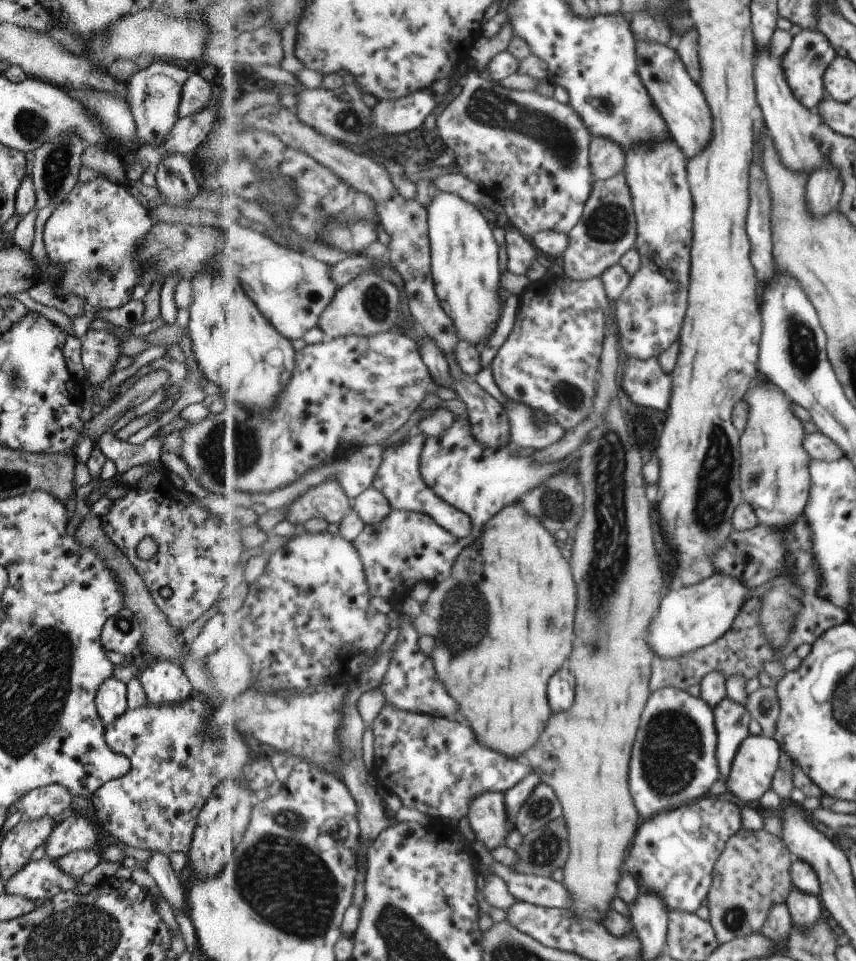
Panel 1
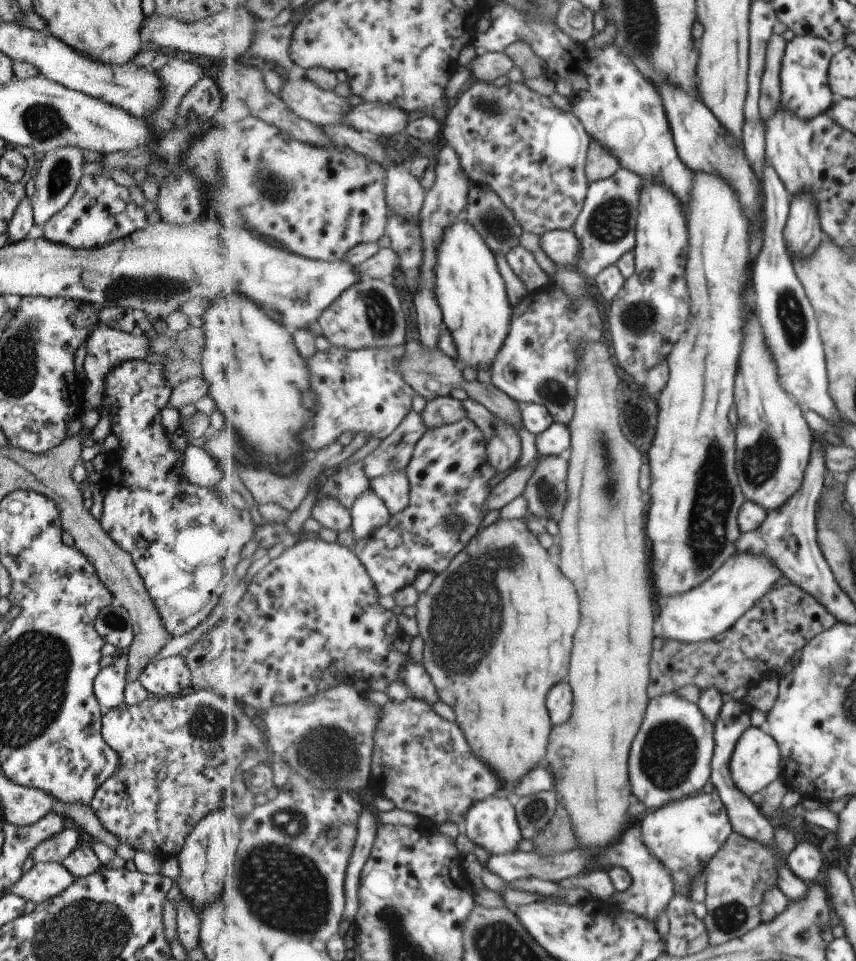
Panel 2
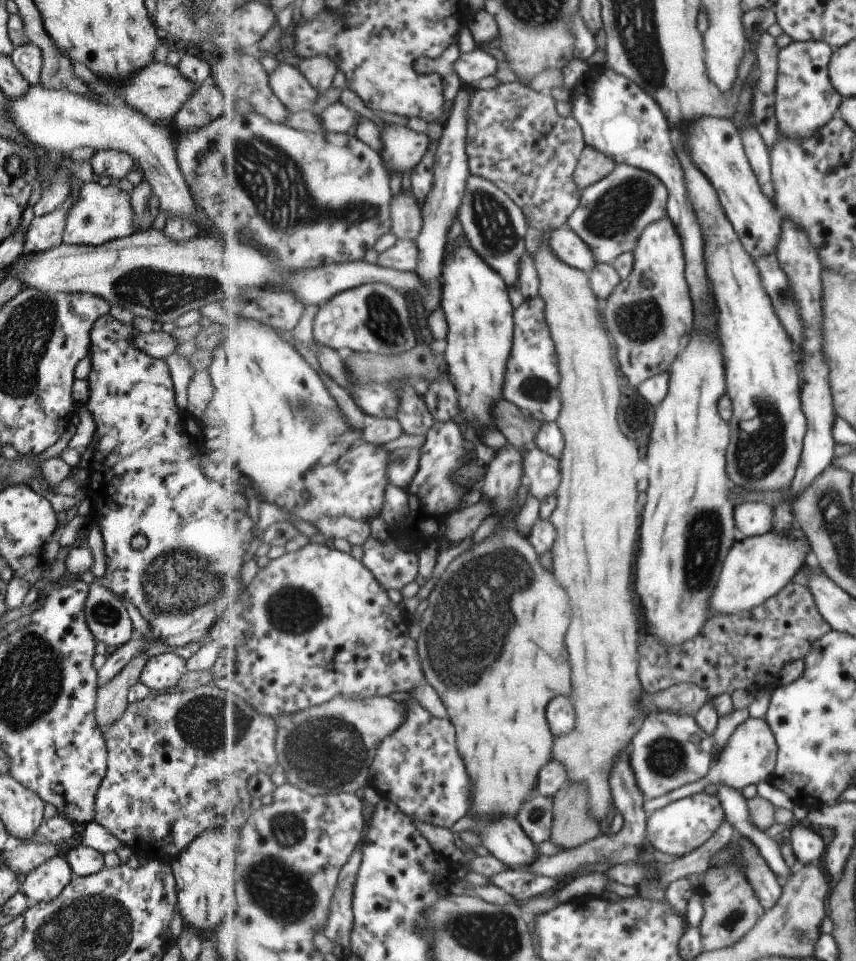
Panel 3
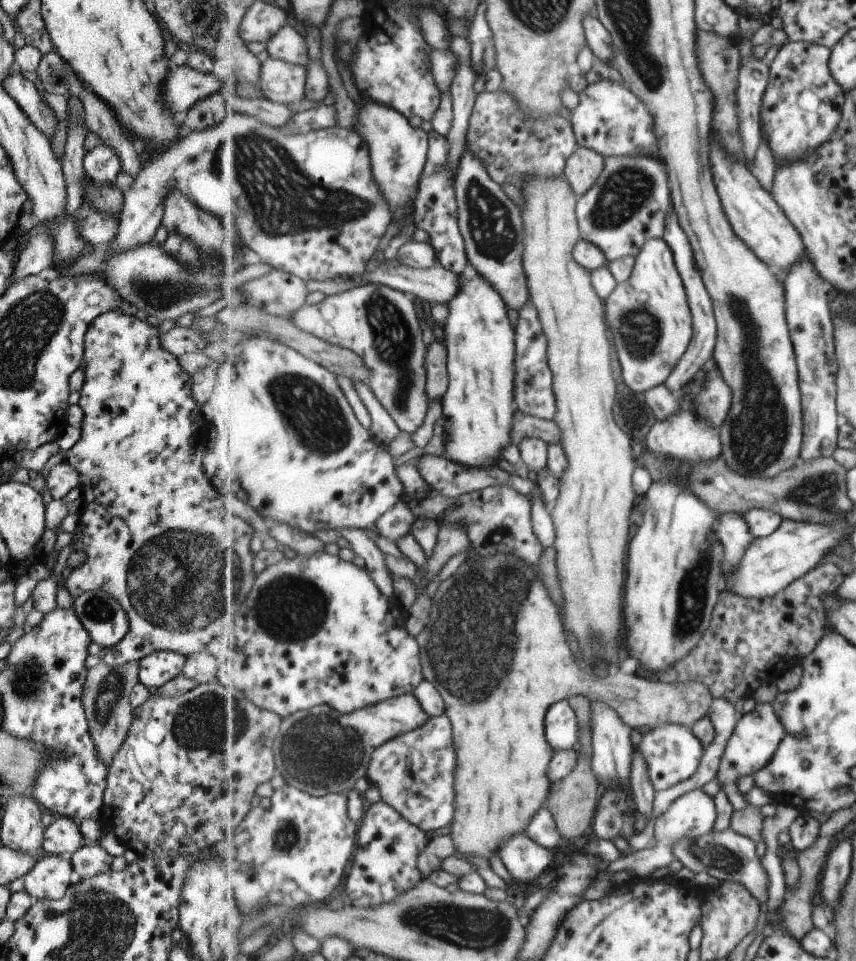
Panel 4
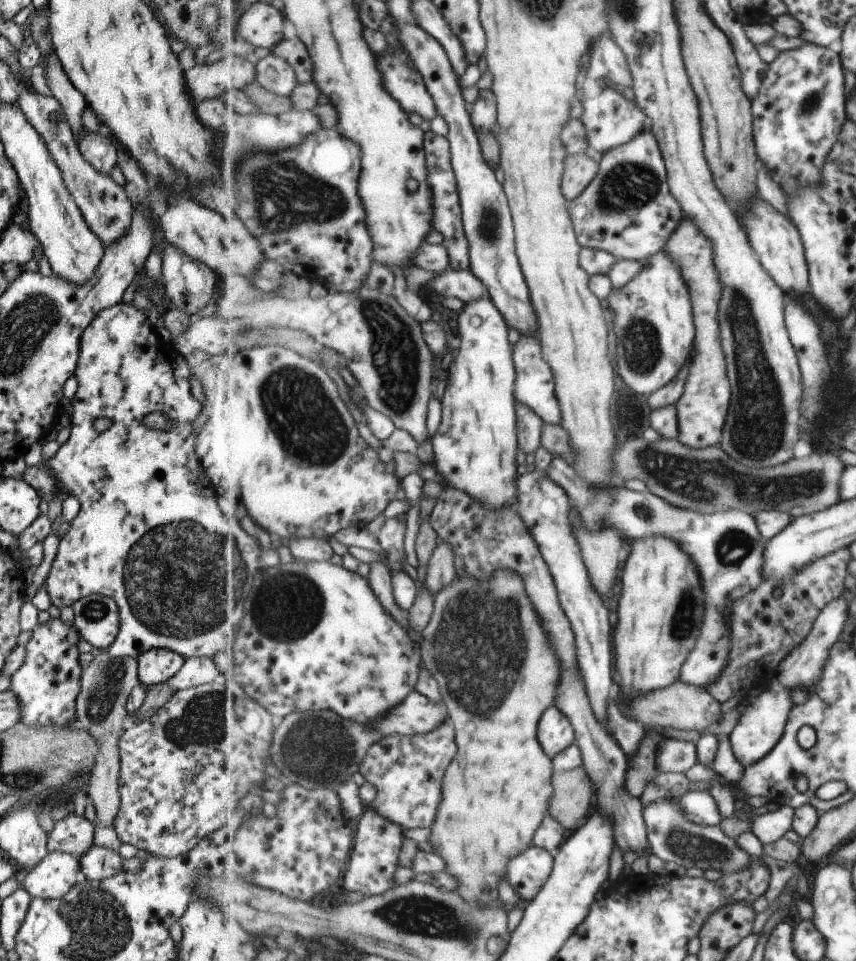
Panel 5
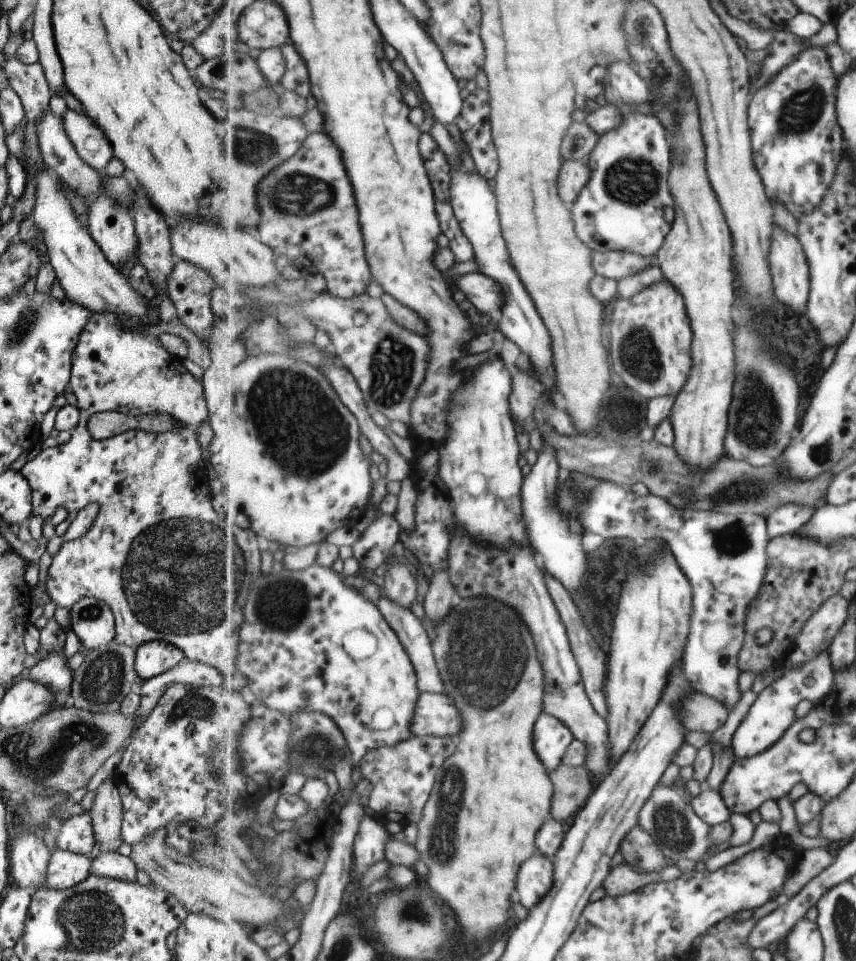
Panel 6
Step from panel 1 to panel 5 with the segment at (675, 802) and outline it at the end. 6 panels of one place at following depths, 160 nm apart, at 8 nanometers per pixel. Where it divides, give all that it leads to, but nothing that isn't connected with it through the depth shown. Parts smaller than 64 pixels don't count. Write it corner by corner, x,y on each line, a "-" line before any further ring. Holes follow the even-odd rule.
667,740
658,753
658,768
663,772
689,772
698,762
697,745
690,741

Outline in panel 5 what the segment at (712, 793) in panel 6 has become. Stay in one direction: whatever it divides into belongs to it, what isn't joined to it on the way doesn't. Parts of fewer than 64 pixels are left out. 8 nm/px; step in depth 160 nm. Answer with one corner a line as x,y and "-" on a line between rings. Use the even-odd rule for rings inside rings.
707,790
689,791
679,798
679,802
693,822
719,826
725,820
717,800

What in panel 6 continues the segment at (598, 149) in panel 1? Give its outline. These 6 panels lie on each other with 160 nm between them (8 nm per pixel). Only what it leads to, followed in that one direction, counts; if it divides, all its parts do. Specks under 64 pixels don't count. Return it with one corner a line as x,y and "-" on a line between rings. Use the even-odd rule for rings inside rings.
580,160
564,162
558,182
559,195
565,204
571,207
580,199
580,194
591,180
591,176
592,169
589,164
580,162

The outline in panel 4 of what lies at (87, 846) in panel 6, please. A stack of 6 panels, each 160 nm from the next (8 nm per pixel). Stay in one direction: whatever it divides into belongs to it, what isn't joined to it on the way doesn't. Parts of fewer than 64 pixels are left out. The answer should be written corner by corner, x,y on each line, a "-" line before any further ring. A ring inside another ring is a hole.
56,816
44,828
43,842
40,846
42,853
49,855
72,854
84,844
77,824
69,817

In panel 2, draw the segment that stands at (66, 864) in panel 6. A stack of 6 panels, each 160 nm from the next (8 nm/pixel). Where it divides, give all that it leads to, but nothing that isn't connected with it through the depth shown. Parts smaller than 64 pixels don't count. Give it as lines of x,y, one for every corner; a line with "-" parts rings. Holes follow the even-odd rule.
35,862
9,886
7,893
37,905
63,892
74,877
60,863

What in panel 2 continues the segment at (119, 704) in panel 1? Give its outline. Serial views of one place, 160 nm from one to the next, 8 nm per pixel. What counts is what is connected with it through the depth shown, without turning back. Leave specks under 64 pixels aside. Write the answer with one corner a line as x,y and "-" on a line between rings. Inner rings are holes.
124,653
114,656
111,666
101,668
93,682
93,696
101,710
106,712
123,704
123,690
126,684
126,659

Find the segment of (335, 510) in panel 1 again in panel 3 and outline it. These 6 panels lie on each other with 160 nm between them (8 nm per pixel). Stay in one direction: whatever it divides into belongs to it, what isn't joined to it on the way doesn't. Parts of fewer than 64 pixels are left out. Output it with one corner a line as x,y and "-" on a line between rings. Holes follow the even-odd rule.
325,516
317,525
325,538
345,539
352,545
364,546
371,538
370,521
355,520
349,516

